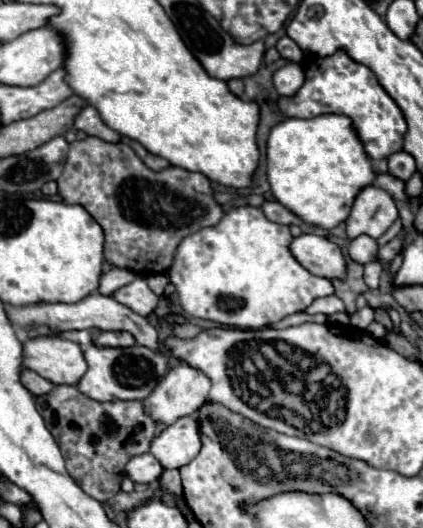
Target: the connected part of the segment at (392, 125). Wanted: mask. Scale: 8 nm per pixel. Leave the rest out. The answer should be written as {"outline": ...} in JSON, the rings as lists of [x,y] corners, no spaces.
{"outline":[[[343,51],[331,57],[305,57],[305,85],[293,97],[281,97],[279,107],[287,117],[313,117],[325,113],[337,113],[351,117],[357,133],[365,145],[365,151],[371,159],[387,159],[389,155],[403,149],[403,137],[407,133],[407,123],[397,107],[397,103],[389,97],[389,93],[379,85],[375,73],[345,57]]]}

